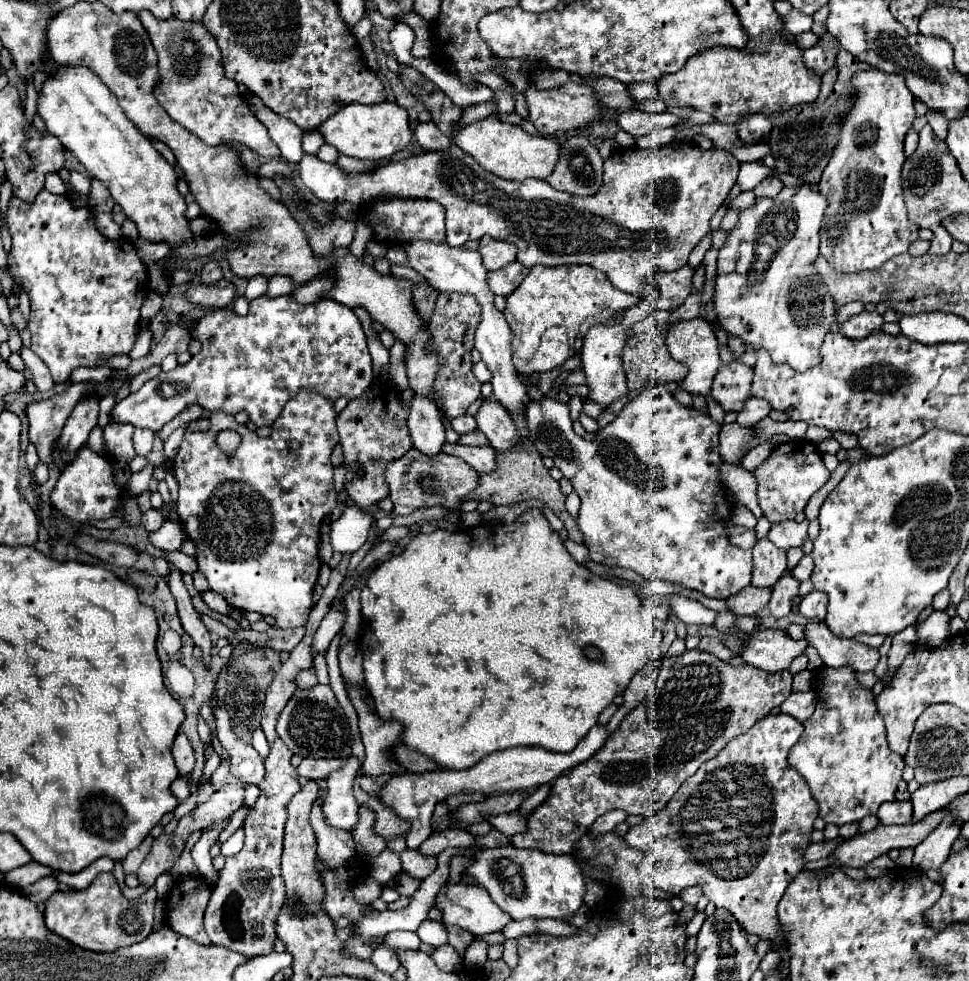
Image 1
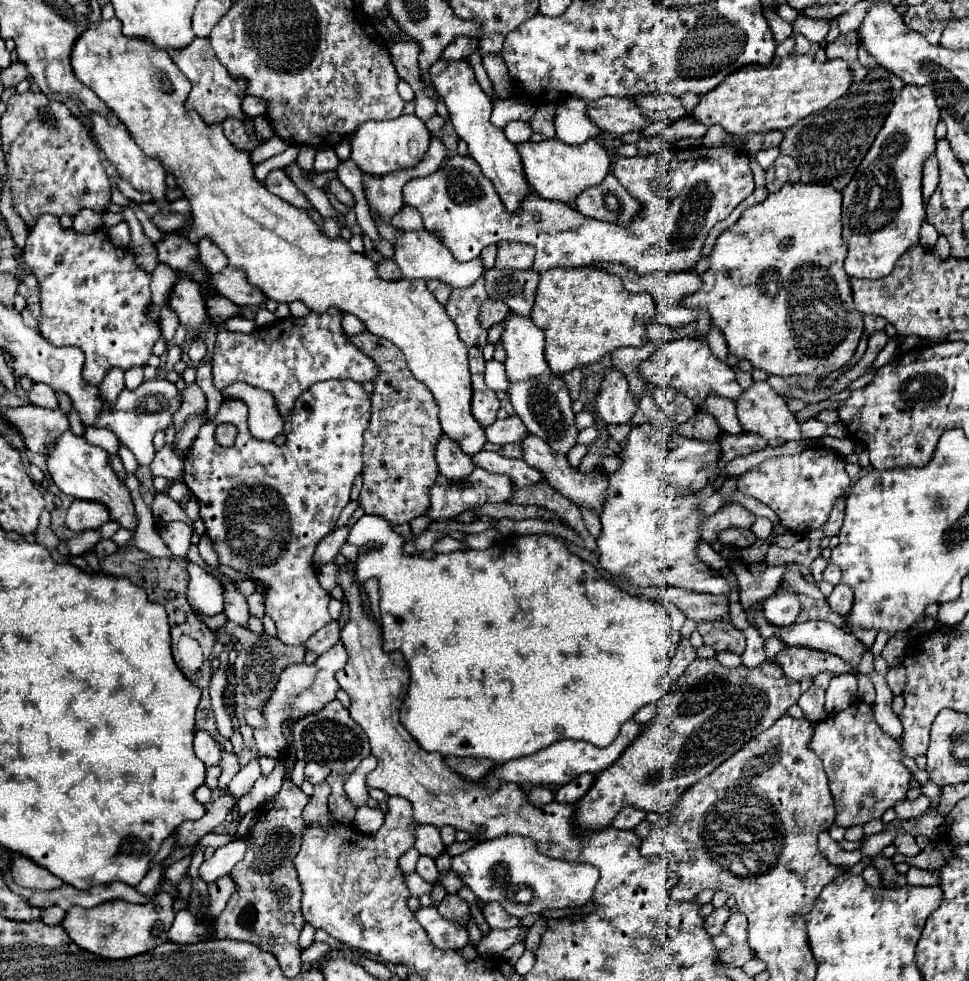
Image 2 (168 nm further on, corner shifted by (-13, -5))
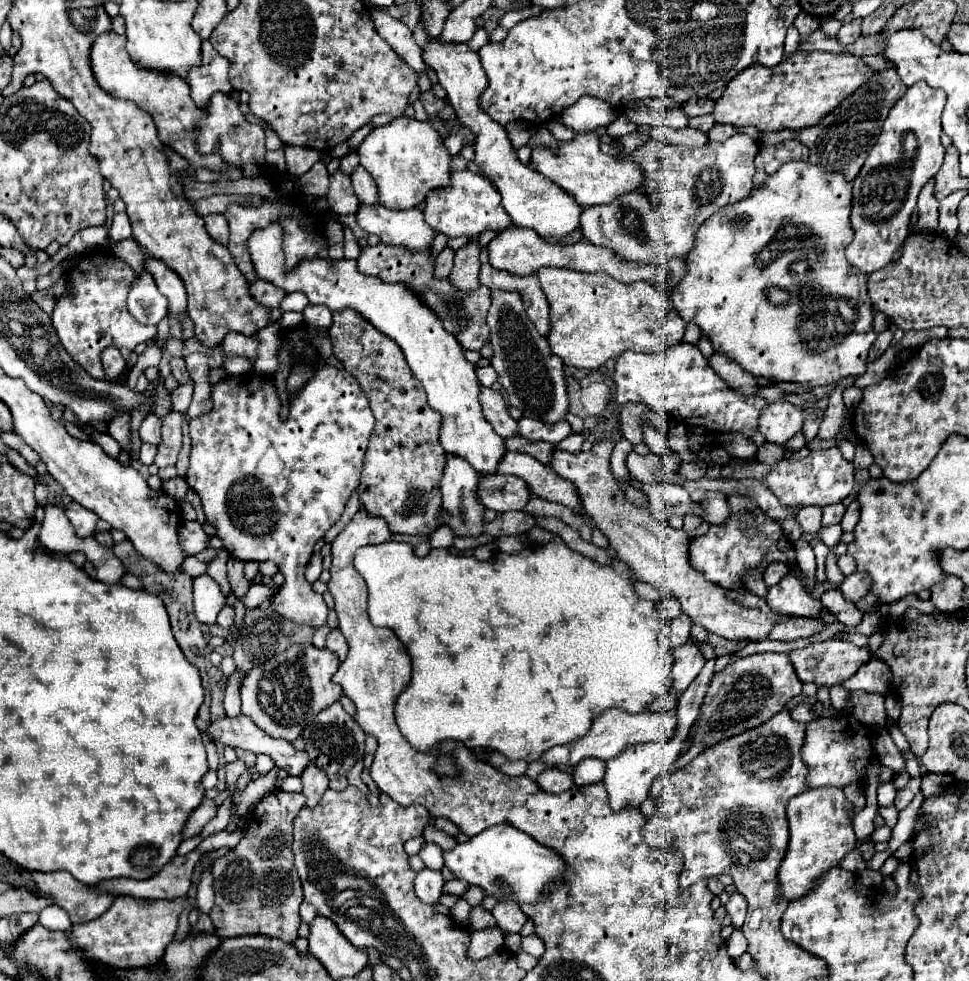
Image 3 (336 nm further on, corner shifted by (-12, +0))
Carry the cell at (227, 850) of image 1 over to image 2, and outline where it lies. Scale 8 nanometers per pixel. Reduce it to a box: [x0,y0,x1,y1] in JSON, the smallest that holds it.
[198,839,246,883]

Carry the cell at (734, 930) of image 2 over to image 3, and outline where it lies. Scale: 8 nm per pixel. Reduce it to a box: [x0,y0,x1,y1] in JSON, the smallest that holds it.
[725,892,747,928]

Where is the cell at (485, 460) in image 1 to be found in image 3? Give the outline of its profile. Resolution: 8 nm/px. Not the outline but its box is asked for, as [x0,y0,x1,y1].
[497,452,583,512]

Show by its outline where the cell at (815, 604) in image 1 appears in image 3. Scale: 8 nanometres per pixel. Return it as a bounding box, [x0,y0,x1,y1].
[839,572,871,602]

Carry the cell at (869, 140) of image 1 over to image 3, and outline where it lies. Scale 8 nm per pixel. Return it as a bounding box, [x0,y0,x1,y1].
[845,82,947,274]

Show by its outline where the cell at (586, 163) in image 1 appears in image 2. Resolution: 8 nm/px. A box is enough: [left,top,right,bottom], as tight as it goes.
[574,173,640,225]

